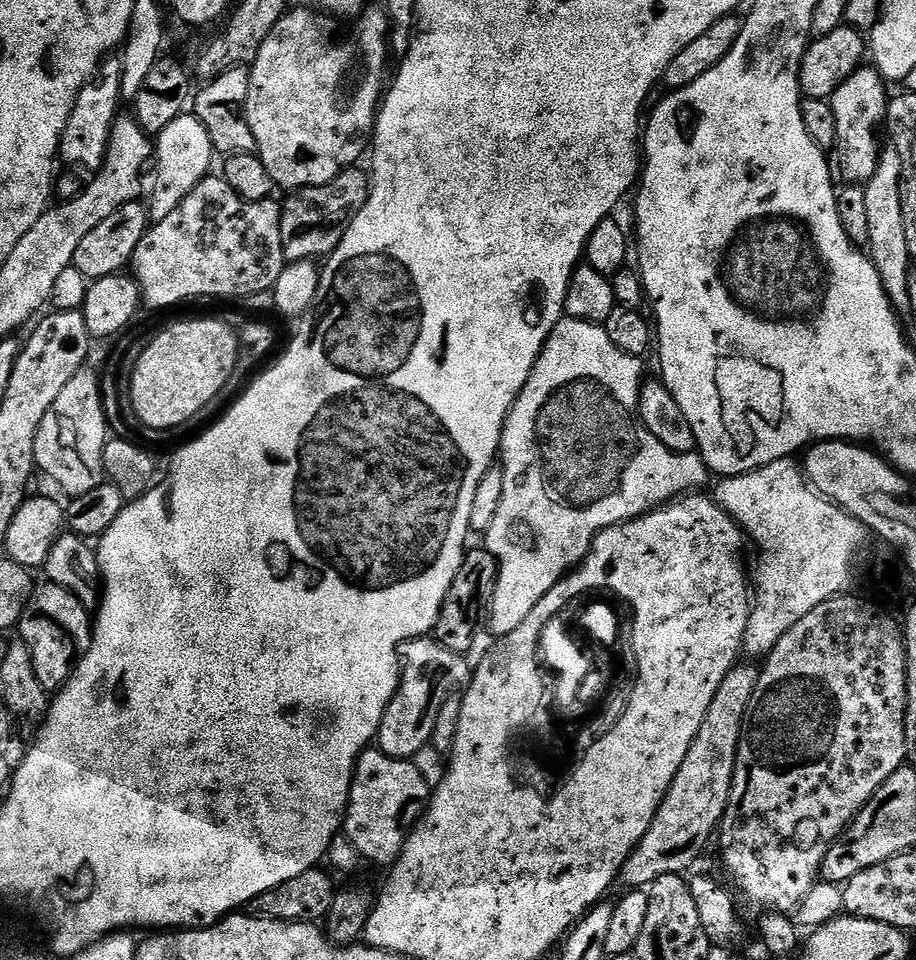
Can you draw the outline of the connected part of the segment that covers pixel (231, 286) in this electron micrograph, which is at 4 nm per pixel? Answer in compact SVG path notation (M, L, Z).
M209 175L167 218L155 221L138 242L130 265L131 275L140 288L143 303L152 308L172 308L183 300L199 296L237 296L243 298L259 292L271 292L284 272L286 261L282 250L281 205L275 199L244 200L219 175Z

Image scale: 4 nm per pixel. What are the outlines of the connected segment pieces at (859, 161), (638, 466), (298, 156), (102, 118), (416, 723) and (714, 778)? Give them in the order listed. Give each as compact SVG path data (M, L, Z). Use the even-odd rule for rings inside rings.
M861 66L856 69L832 97L830 103L834 110L834 122L838 125L838 138L834 149L834 168L848 186L863 186L880 161L882 145L876 141L876 131L881 131L888 115L890 92L887 92L886 81L875 67ZM840 171L840 172L839 172Z
M571 318L559 320L548 336L544 349L541 350L535 366L532 367L532 373L526 386L522 386L518 398L512 403L512 409L508 411L508 416L504 419L504 432L500 436L498 460L504 470L502 502L498 502L498 514L494 514L494 522L490 522L490 530L486 533L486 540L488 540L486 547L489 552L494 554L498 565L496 592L492 596L490 609L493 637L499 638L510 634L510 630L518 630L518 626L522 626L526 614L530 614L530 610L534 610L534 606L538 606L538 601L557 582L573 571L591 552L592 540L599 532L615 524L637 520L645 512L654 512L657 508L663 508L685 494L695 493L700 490L696 488L702 487L710 479L708 467L704 465L704 459L700 457L699 451L672 452L662 442L658 442L658 439L654 438L654 435L650 434L650 431L641 422L639 418L639 394L641 385L646 380L646 375L644 375L644 368L640 364L643 364L641 357L631 356L618 350L618 346L614 346L614 342L610 342L604 327L592 324L588 320L573 320Z
M369 6L359 16L355 17L353 24L356 25L349 30L344 44L332 44L331 34L324 29L323 22L319 20L321 17L315 11L309 10L307 7L305 7L306 9L295 8L293 7L291 10L285 12L284 17L274 26L274 30L270 30L266 42L262 42L262 46L258 50L258 58L250 65L250 71L248 73L248 77L250 78L250 94L246 94L246 106L244 107L244 117L250 126L250 134L254 134L254 142L256 143L255 155L259 156L262 166L266 166L266 174L270 174L273 185L277 189L284 188L283 190L322 186L326 182L333 180L345 168L353 167L357 163L356 159L363 152L365 155L366 149L370 144L370 133L373 131L376 123L376 113L386 91L384 71L388 68L388 60L390 61L390 49L388 46L390 25L388 22L388 13L383 7L377 6L375 8L375 6Z
M108 58L96 69L96 75L85 82L78 98L72 107L70 118L66 122L66 128L62 130L60 139L60 149L58 151L58 160L65 169L73 173L88 172L95 174L100 171L104 154L108 149L108 138L112 133L112 125L118 115L118 109L121 107L120 87L122 86L122 72L120 70L120 61L116 58Z
M434 638L408 640L400 645L399 653L402 661L400 685L395 698L384 711L378 733L378 747L395 760L406 760L416 758L424 747L427 749L431 745L440 707L445 699L453 695L454 689L463 689L469 683L470 664L468 668L464 661L467 659L463 655L446 650L446 646Z
M737 663L736 667L731 668L726 674L726 678L722 678L722 686L718 686L718 694L714 698L714 702L710 702L710 710L702 722L702 730L698 730L674 782L664 795L664 801L660 804L660 809L656 811L656 817L652 819L650 830L646 830L646 834L640 840L640 845L632 851L632 855L628 857L620 872L618 880L621 885L625 884L623 886L625 889L644 890L666 874L678 876L687 873L687 868L703 854L708 839L711 836L713 839L717 835L724 818L724 812L728 809L740 740L744 736L746 721L752 706L752 695L758 686L758 678L760 677L760 668L752 664L755 663Z

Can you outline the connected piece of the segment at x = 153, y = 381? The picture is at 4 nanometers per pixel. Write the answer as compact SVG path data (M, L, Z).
M180 320L177 324L169 326L165 332L160 332L151 337L149 345L146 346L144 352L140 353L139 360L133 368L132 375L127 381L128 396L132 399L132 408L136 411L136 416L148 428L184 428L190 418L200 415L202 406L206 406L206 402L210 402L213 398L221 395L225 391L228 380L234 377L234 366L238 362L238 350L240 349L240 338L235 327L231 328L228 324L223 324L220 320Z

